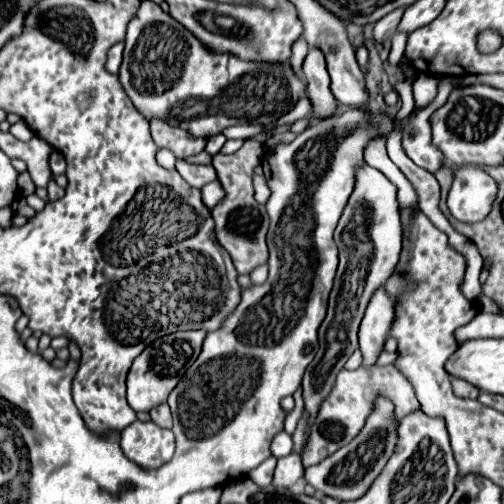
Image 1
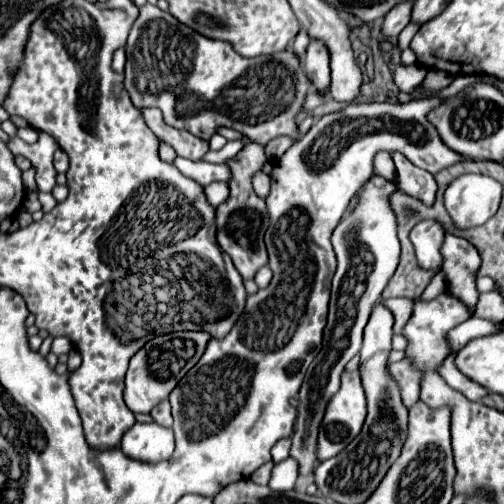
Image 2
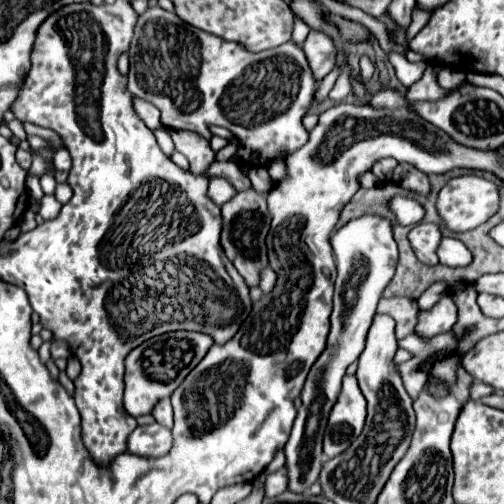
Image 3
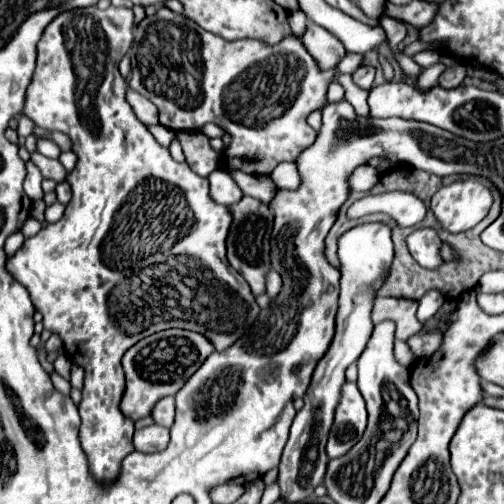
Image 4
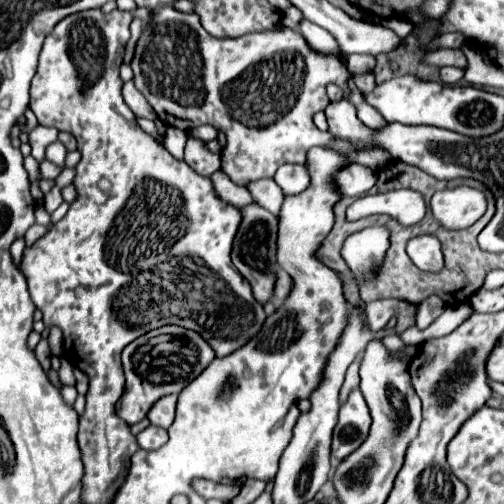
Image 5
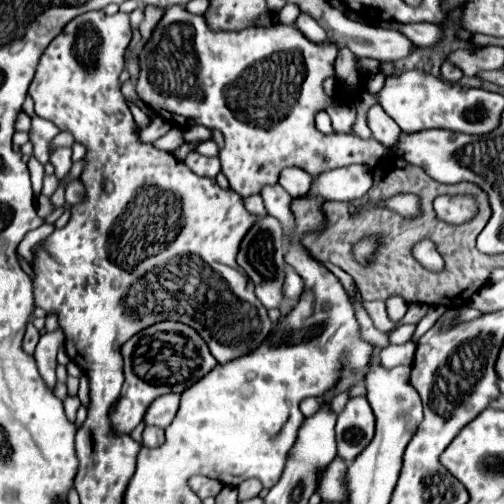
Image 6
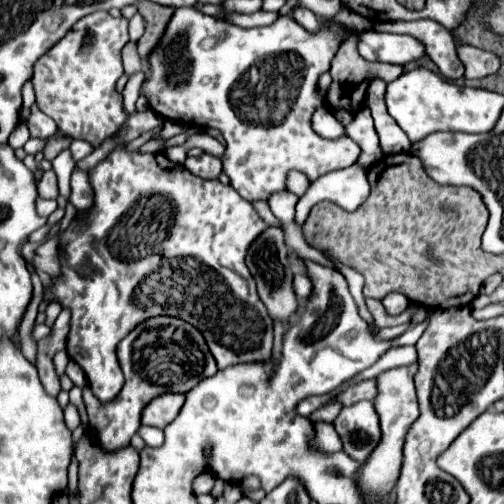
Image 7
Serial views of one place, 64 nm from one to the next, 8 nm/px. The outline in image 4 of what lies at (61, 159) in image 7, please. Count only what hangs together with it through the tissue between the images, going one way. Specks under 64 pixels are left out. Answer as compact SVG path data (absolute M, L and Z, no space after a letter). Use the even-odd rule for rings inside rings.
M40 140L38 142L38 152L48 156L48 158L56 158L58 160L58 154L62 152L60 146L54 142L54 140Z

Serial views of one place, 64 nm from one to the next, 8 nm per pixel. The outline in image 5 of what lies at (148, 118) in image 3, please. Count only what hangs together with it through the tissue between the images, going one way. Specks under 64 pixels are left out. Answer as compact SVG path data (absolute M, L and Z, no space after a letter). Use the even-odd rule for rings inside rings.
M124 82L122 96L124 96L124 102L130 106L130 110L132 110L136 116L148 118L148 102L146 102L146 98L136 90L136 86L134 86L132 82Z

